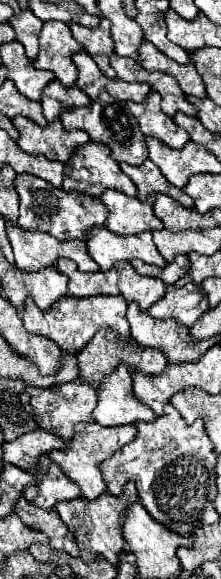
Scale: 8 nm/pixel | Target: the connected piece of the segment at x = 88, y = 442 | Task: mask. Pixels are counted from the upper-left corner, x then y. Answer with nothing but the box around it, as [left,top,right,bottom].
[48,422,136,500]

